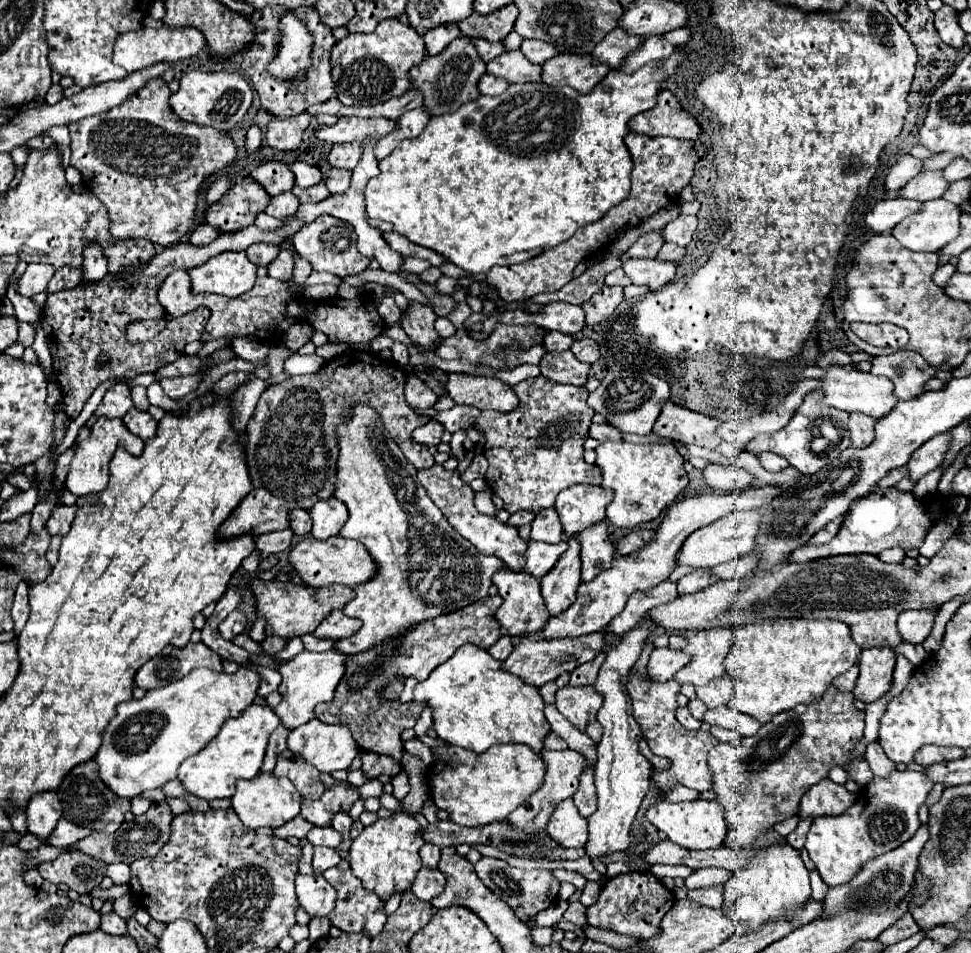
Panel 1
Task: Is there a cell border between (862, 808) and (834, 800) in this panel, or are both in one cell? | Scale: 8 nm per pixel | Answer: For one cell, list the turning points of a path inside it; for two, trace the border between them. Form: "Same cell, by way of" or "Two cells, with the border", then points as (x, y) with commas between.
Two cells, with the border (812, 818), (835, 816), (841, 813), (845, 813), (845, 811), (849, 809), (851, 805), (853, 805), (854, 800), (856, 800), (857, 798), (857, 795)

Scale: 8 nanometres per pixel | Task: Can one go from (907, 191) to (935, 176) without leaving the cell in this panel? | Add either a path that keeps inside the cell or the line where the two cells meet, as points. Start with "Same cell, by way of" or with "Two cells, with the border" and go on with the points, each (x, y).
Same cell, by way of (921, 189)

